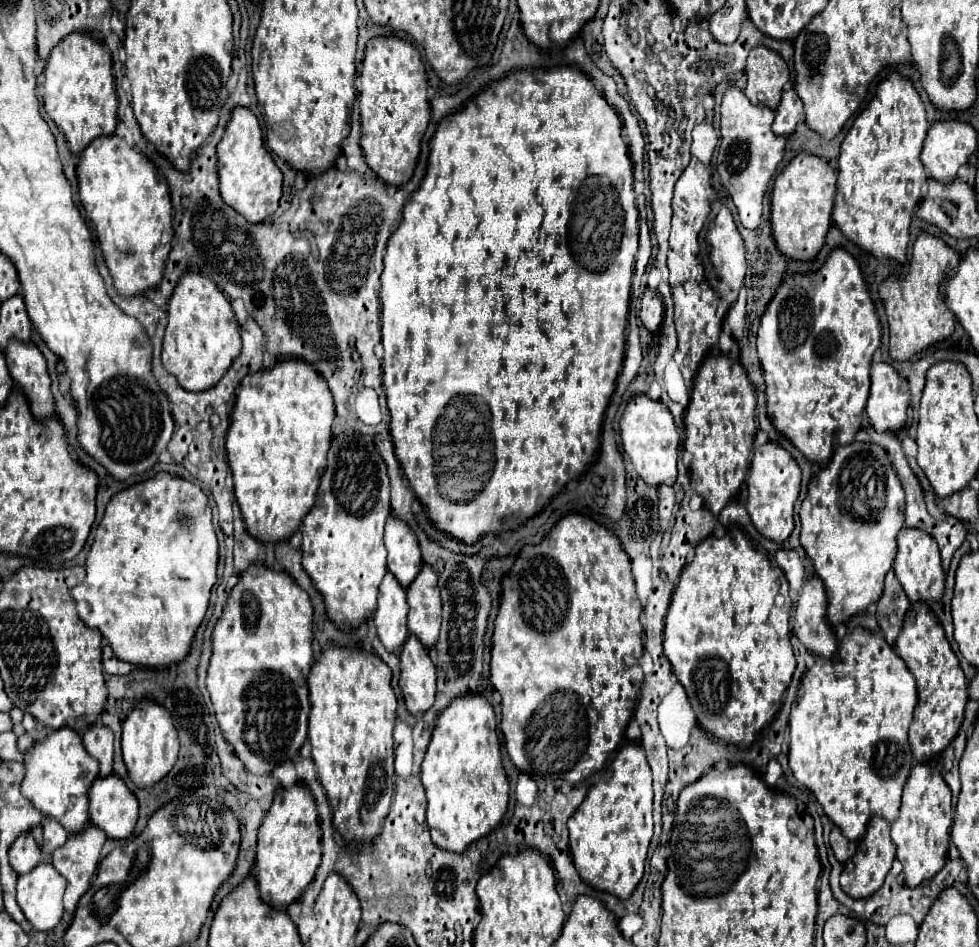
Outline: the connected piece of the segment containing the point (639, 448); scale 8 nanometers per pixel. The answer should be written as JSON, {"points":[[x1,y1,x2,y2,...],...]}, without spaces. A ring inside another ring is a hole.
{"points":[[635,396,627,404,621,418,621,440,629,454,639,478,647,486,673,486,677,480,677,456,679,456,679,432,675,428,673,416,661,402,653,402,647,396]]}

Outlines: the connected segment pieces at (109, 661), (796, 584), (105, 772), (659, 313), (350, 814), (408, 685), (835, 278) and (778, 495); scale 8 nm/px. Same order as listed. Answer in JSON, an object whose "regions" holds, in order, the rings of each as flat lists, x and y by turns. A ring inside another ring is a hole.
{"regions":[[[103,644,103,670,107,674,129,674,131,672,131,664,119,660,109,644]],[[779,550,775,554,775,562,779,568,783,568,783,574,787,576,789,588,797,592,803,584,803,562,795,550]],[[95,724,83,734,83,744,87,752,99,760,99,776,109,776,113,770,113,732,103,724]],[[649,288,645,290,641,298,641,320,649,332,655,332,661,322,663,322,663,302,661,296,651,292]],[[329,646,321,652,309,676,309,742,319,780,327,792,333,810,333,828,345,844,363,844,375,840,383,830,383,820,389,812,395,784,393,784,393,726,395,726,395,692,391,688,391,670,375,654,365,654,357,648]],[[409,636,401,650,401,680,403,698,409,714,417,716,427,712,435,702,437,676,431,658,415,636]],[[835,248,819,272,789,276,779,286,757,332,757,352,767,386,767,416,807,460,827,464,835,452,835,444,851,444,855,440,869,398,871,358,879,346,881,326,875,304,863,282,859,264,843,248]],[[767,442,765,446,757,448,753,454,749,478,747,478,747,490,749,490,749,498,745,508,751,516,753,526,759,530,761,536,777,544,785,542,793,532,793,506,801,490,801,470,797,462,791,458,791,454,785,448,781,448,775,442]]]}

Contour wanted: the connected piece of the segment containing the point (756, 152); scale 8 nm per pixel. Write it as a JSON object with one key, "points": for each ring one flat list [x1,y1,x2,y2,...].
{"points":[[729,88,725,92,721,102,721,144,715,168,721,176,723,186,731,194,731,200,737,206,739,222,749,230,755,230,761,222,763,196,769,188,769,180,777,172,777,166,785,154,785,138,775,136,771,132,771,124,771,108,753,106,747,96,737,88]]}

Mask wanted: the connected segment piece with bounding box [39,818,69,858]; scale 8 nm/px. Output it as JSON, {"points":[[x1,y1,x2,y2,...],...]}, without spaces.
{"points":[[45,818,43,820,43,840,41,840,41,852,43,856,51,856,55,848,63,846,65,840,67,840,67,830,57,822,57,820,51,820,51,818]]}

